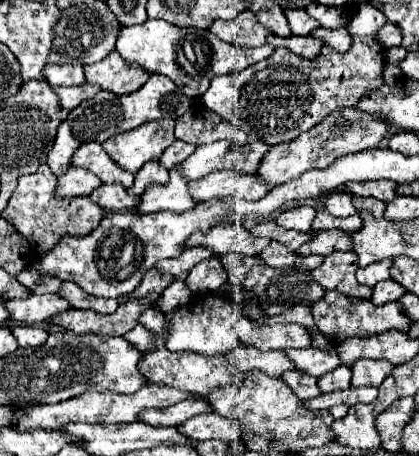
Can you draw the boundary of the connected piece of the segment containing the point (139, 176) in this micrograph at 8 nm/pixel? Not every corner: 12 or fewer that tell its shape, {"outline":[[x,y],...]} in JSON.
{"outline":[[147,162],[127,192],[139,196],[149,184],[165,184],[169,172],[159,162]]}

